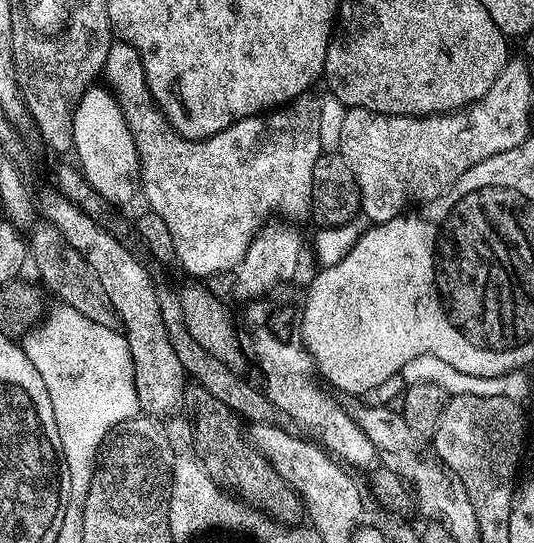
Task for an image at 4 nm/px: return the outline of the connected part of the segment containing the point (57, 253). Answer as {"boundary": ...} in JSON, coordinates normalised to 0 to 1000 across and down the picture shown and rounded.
{"boundary":[[[64,407],[51,431],[51,451],[60,488],[62,483],[69,488],[67,510],[97,547],[101,541],[120,562],[140,567],[140,575],[155,575],[163,589],[178,589],[178,597],[193,597],[193,604],[217,608],[227,600],[208,552],[200,552],[200,538],[193,538],[193,521],[185,508],[178,508],[178,494],[170,494],[157,471],[140,464],[125,442],[118,442],[118,427],[110,427],[101,409]]]}

